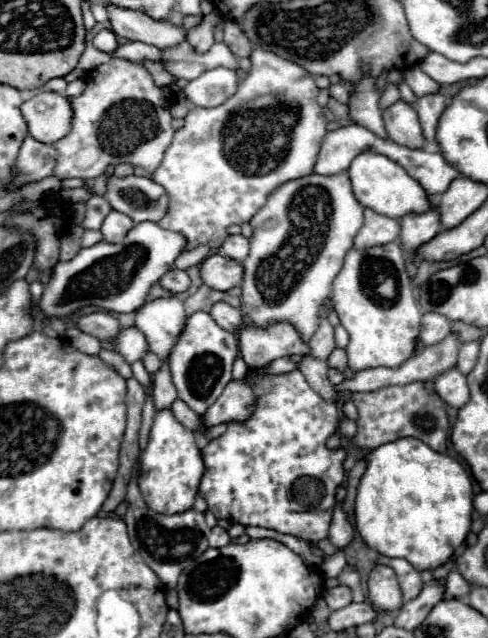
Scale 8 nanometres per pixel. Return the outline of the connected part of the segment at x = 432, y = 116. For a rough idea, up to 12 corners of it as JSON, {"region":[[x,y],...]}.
{"region":[[441,93],[419,97],[419,115],[425,139],[435,141],[439,117],[445,111]]}

